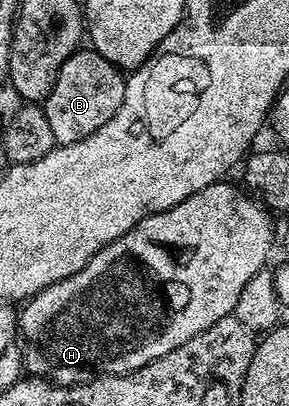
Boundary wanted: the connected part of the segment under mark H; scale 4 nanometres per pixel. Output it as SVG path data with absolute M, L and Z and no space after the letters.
M227 179L215 181L209 187L197 191L197 195L189 195L189 199L169 207L164 213L154 213L141 219L141 223L137 223L129 232L121 235L121 239L117 239L106 245L101 251L97 251L97 255L93 255L93 259L89 259L89 263L85 263L85 267L81 267L81 271L45 287L30 298L18 310L18 336L21 338L21 360L24 370L30 376L42 377L44 381L60 387L81 385L85 381L92 380L96 375L132 373L135 369L145 367L149 363L169 355L169 351L181 347L181 343L189 343L189 339L193 339L193 335L201 335L201 331L209 331L209 327L213 327L213 323L232 316L238 300L241 299L242 288L267 265L267 256L271 253L271 219L269 217L271 215L250 194L244 193L245 195L243 195L229 182L230 180Z

